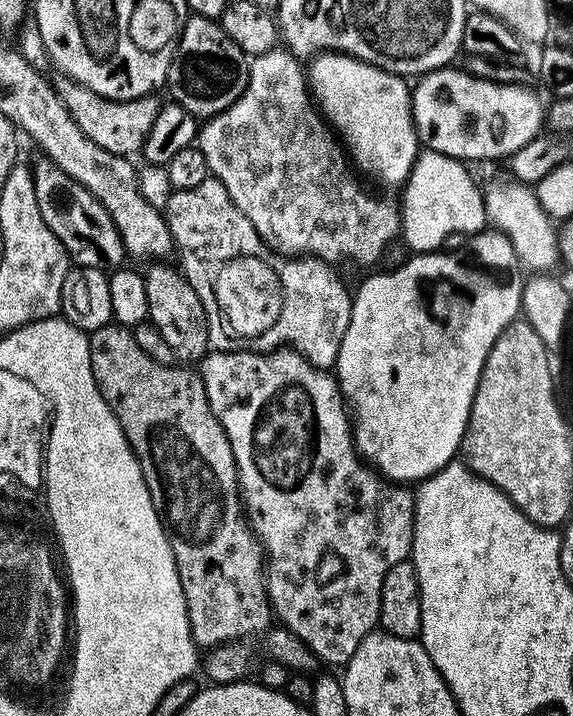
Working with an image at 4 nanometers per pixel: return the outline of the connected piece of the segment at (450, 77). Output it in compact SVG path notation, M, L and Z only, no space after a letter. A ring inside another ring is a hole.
M456 66L424 73L411 89L417 141L425 149L463 162L510 158L541 135L546 124L545 101L520 87L524 86L484 80Z

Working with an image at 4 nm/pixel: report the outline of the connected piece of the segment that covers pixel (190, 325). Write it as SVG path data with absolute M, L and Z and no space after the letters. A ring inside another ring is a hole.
M156 262L152 269L144 272L148 302L148 320L162 330L162 338L166 338L170 350L174 350L176 360L180 362L199 362L208 355L210 333L206 310L202 306L202 298L198 298L196 284L188 281L182 273L174 268L167 268L167 263Z

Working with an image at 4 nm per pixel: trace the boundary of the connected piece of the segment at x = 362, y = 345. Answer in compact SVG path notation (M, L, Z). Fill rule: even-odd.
M483 230L467 241L463 250L439 250L423 254L409 255L405 264L397 266L393 272L380 272L377 276L368 276L360 284L360 289L351 297L352 313L348 316L348 325L343 325L344 337L336 355L334 374L338 379L340 391L350 409L354 421L354 439L356 451L369 465L375 466L380 475L393 482L423 482L447 464L453 463L461 451L464 432L470 418L471 404L478 390L479 376L483 364L495 340L506 330L508 324L521 315L522 265L514 246L507 236L499 230Z

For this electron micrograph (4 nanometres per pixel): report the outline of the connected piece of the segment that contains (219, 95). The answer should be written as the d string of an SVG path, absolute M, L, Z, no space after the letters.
M192 14L184 21L184 29L180 32L166 88L172 91L171 99L190 110L192 116L211 118L225 112L242 98L248 85L249 67L250 58L242 46L227 36L217 21Z

